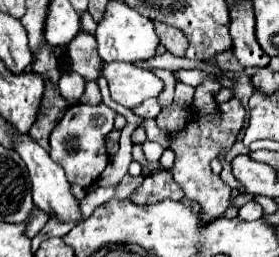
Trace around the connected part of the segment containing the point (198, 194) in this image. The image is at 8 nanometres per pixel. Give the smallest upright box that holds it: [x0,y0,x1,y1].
[169,99,245,221]

